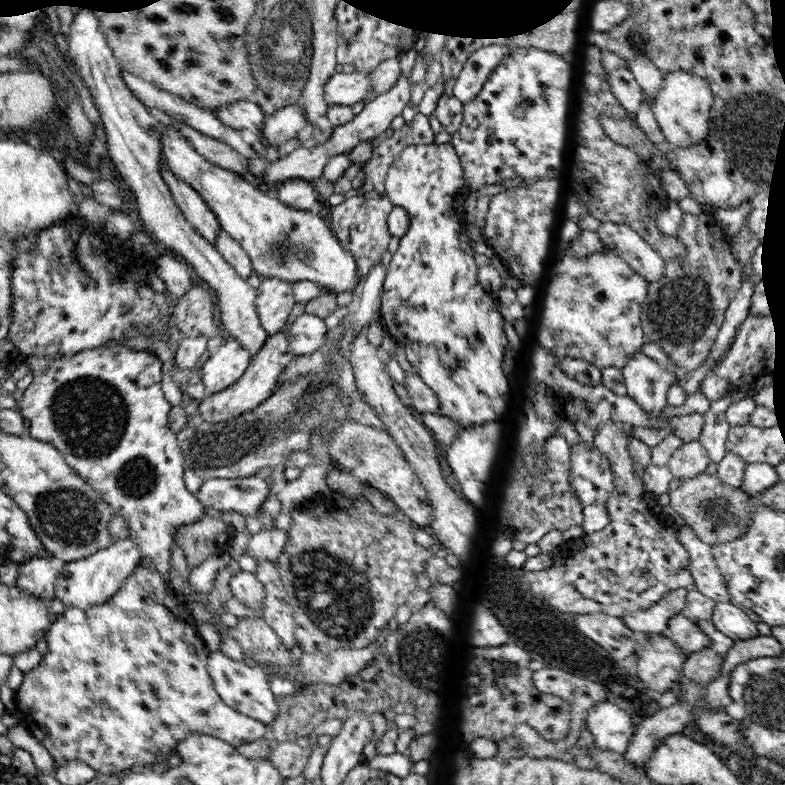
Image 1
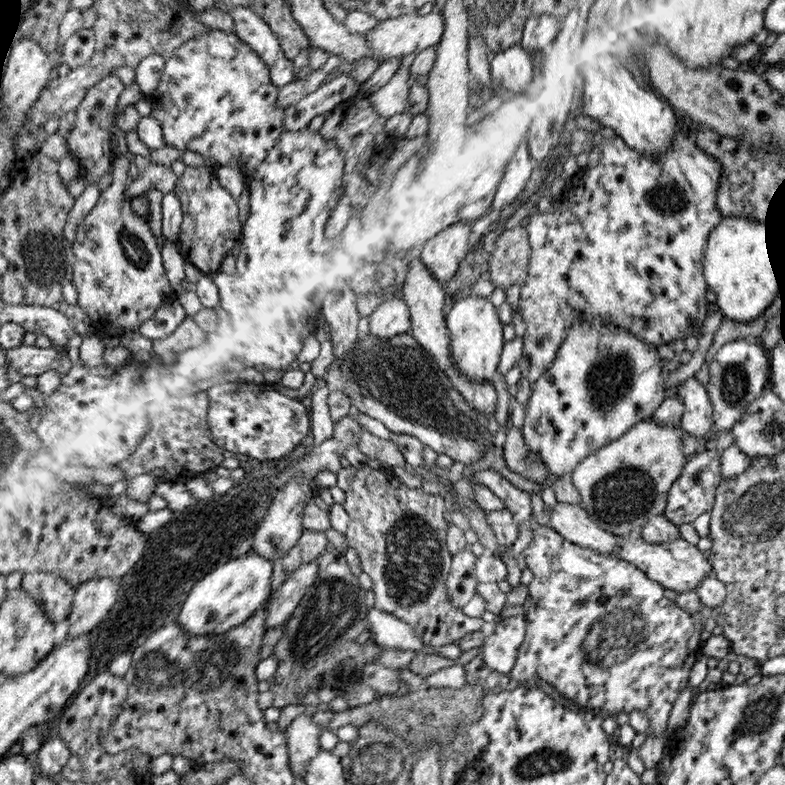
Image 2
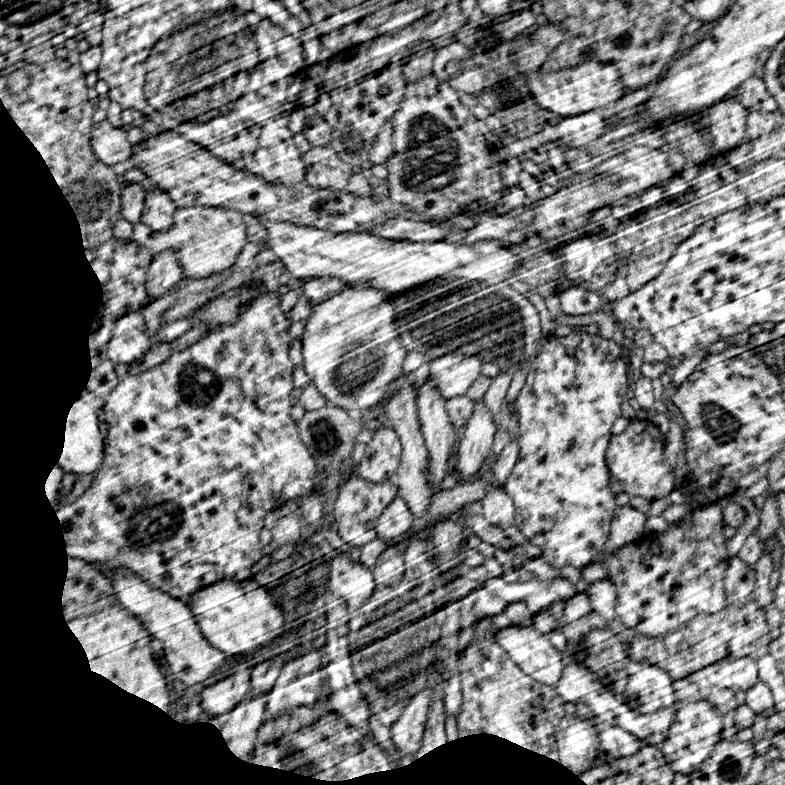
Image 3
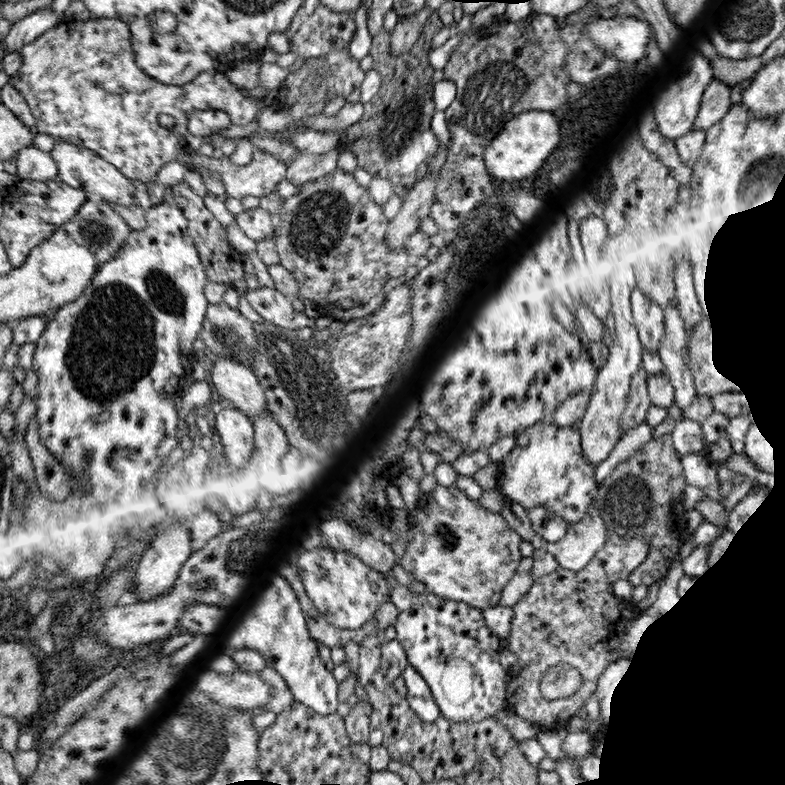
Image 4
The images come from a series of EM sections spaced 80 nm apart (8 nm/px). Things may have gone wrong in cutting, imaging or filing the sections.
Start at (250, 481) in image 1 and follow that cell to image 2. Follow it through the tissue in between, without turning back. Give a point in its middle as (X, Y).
(598, 630)

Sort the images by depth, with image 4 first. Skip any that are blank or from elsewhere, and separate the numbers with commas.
4, 1, 2, 3

